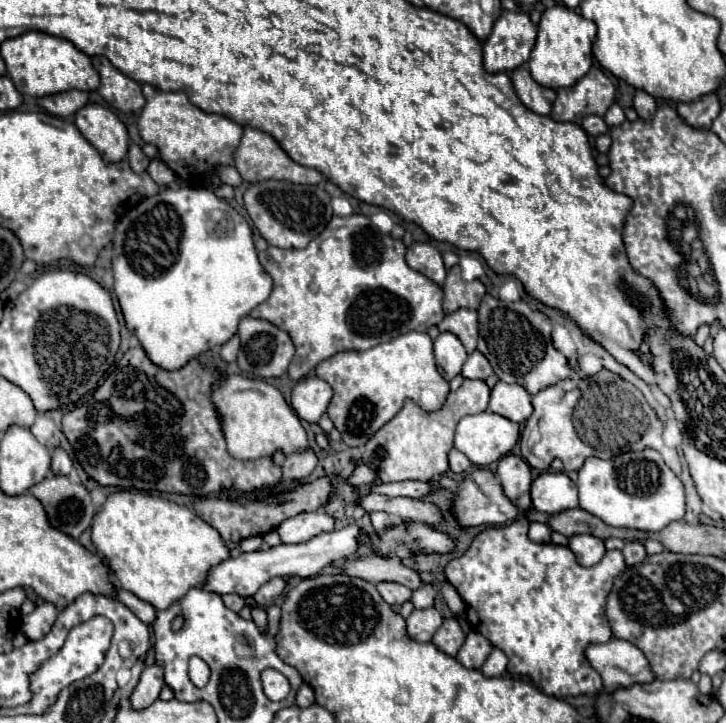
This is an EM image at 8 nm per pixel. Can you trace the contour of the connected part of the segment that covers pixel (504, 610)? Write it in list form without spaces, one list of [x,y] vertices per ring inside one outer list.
[[[525,516],[501,528],[485,528],[473,538],[463,556],[453,558],[445,566],[445,576],[463,598],[471,628],[481,632],[493,646],[507,654],[509,674],[531,676],[533,684],[549,696],[593,696],[603,688],[603,684],[583,652],[589,644],[607,642],[613,636],[605,616],[605,602],[615,576],[625,570],[625,560],[619,550],[609,550],[599,564],[583,568],[567,546],[533,542],[527,538],[527,530],[529,520]]]

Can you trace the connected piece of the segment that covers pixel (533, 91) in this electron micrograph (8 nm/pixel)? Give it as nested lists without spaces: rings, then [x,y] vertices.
[[[521,66],[517,70],[513,70],[511,80],[513,80],[513,86],[515,86],[515,92],[517,92],[519,100],[529,110],[533,110],[537,114],[549,114],[551,112],[551,106],[555,102],[555,90],[537,84],[531,78],[529,70],[521,68]]]

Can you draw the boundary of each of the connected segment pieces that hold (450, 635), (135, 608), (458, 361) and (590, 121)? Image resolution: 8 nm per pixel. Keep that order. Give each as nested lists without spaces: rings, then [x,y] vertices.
[[[455,616],[445,618],[441,628],[433,636],[433,644],[439,650],[443,650],[445,654],[449,654],[449,656],[457,654],[457,650],[463,646],[463,640],[465,640],[465,632],[461,630],[461,626],[459,626]]]
[[[115,586],[115,596],[117,596],[117,600],[123,602],[141,622],[145,622],[147,626],[153,624],[153,620],[155,620],[155,608],[153,608],[149,602],[137,598],[133,592],[127,592],[127,590],[119,588],[119,586]]]
[[[441,332],[435,340],[435,360],[441,376],[445,380],[453,380],[467,360],[467,352],[455,334]]]
[[[589,116],[581,122],[583,130],[591,136],[599,136],[599,134],[607,134],[609,132],[609,126],[605,124],[605,120],[601,116]]]

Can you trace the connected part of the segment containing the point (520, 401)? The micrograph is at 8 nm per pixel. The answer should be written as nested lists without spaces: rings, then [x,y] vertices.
[[[499,380],[491,390],[491,400],[487,410],[505,416],[513,422],[525,422],[531,416],[533,406],[531,406],[531,396],[523,386]]]

